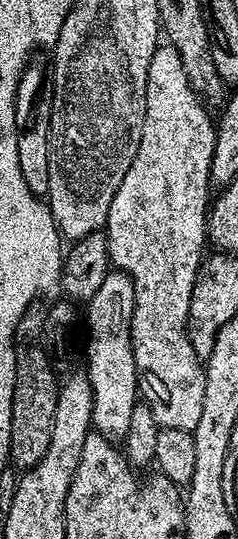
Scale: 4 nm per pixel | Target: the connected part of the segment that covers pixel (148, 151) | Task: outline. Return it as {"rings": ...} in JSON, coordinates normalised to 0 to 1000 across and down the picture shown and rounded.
{"rings":[[[714,80],[672,82],[643,102],[643,117],[626,117],[626,154],[618,156],[618,197],[609,199],[609,228],[592,265],[576,273],[576,288],[559,288],[559,302],[542,302],[542,317],[525,317],[525,332],[508,332],[508,347],[492,347],[492,362],[475,362],[475,377],[458,384],[441,430],[450,436],[450,479],[466,482],[487,501],[525,505],[550,514],[571,540],[571,570],[559,577],[559,607],[550,609],[550,649],[567,679],[584,690],[584,711],[609,750],[643,763],[643,777],[693,796],[777,796],[815,800],[828,792],[828,777],[845,777],[845,746],[861,740],[861,677],[819,657],[811,644],[786,627],[786,594],[794,584],[794,555],[811,547],[819,514],[836,506],[836,495],[861,482],[853,453],[874,453],[870,399],[878,393],[878,365],[870,356],[895,351],[887,341],[887,304],[895,302],[895,273],[903,271],[908,226],[882,217],[874,197],[849,180],[824,173],[794,154],[794,139],[777,135],[777,124],[761,113],[761,102]]]}

